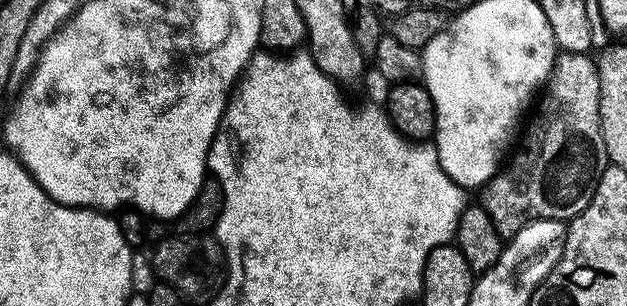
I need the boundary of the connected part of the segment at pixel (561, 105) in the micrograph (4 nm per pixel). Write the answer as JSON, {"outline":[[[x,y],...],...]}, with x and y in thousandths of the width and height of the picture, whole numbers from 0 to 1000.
{"outline":[[[895,176],[887,222],[874,258],[860,327],[861,366],[841,405],[842,444],[836,454],[836,493],[825,490],[813,529],[770,614],[769,670],[788,722],[794,761],[805,788],[820,778],[839,735],[860,716],[911,722],[947,657],[960,565],[973,542],[967,461],[960,435],[960,265],[952,196],[943,176]]]}

